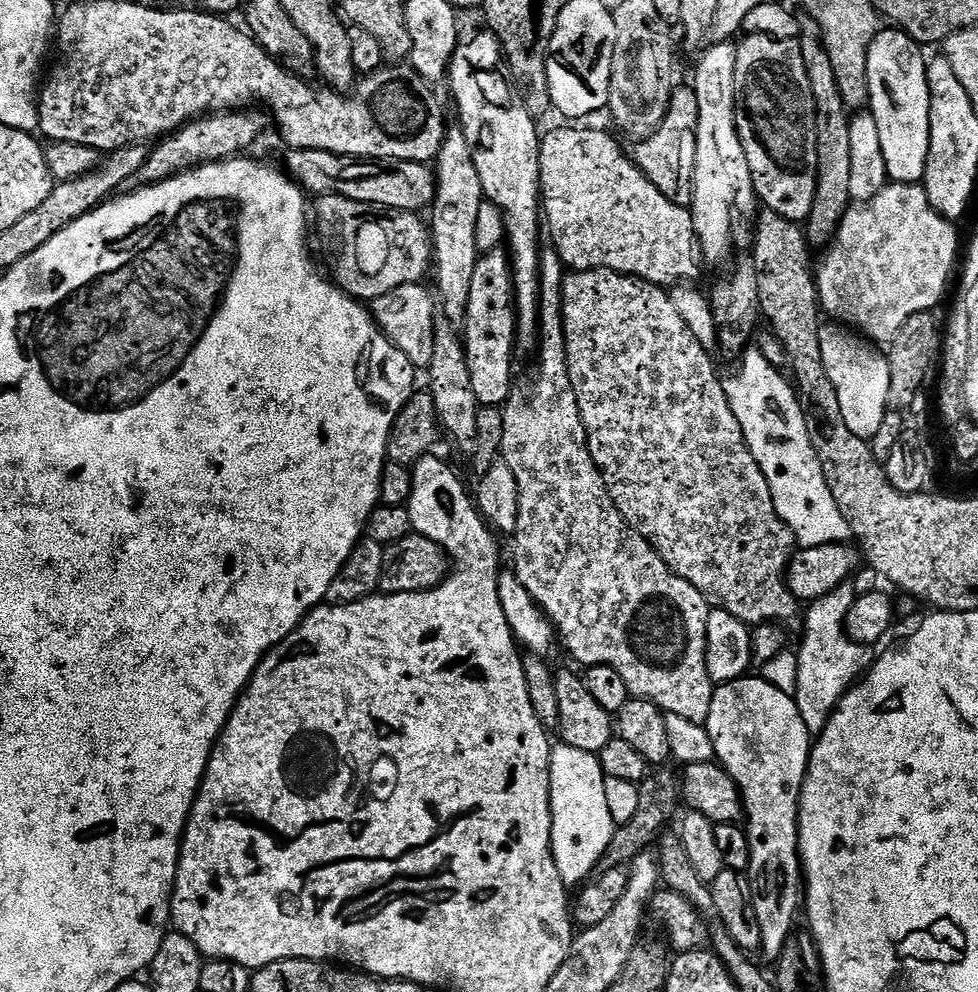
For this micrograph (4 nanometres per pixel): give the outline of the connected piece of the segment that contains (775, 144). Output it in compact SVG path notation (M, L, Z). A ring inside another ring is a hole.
M769 36L743 37L741 44L735 45L736 69L734 82L736 83L736 129L742 142L742 150L746 150L746 162L752 171L752 190L757 201L764 203L763 207L770 212L777 212L782 218L797 222L807 221L810 210L814 206L814 190L816 189L816 171L818 170L818 150L816 149L816 103L814 90L810 90L810 78L806 74L806 62L802 62L802 50L796 40L775 40Z

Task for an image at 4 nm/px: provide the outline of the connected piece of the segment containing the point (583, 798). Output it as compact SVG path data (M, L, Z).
M563 742L552 744L550 754L550 810L552 811L552 857L565 885L583 885L596 872L618 825L610 818L606 803L605 774L597 753L578 750Z

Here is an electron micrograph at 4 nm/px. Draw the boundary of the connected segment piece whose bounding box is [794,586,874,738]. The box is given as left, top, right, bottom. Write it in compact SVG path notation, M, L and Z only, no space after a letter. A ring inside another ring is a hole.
M845 586L807 605L808 613L804 616L804 641L796 652L798 674L794 699L798 714L802 714L802 722L806 722L806 730L814 738L819 736L822 730L826 730L826 722L830 722L840 699L874 663L873 649L851 640L844 629L850 606L854 606L856 597L852 587Z

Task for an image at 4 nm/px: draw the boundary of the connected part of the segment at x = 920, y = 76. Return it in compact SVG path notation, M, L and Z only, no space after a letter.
M895 26L885 27L877 32L874 42L868 47L868 98L870 101L870 111L874 122L878 122L878 138L882 142L882 158L886 158L886 170L888 178L894 184L920 184L924 179L926 170L926 158L930 150L930 86L928 85L928 66L926 56L923 56L921 45L917 44L904 32Z

